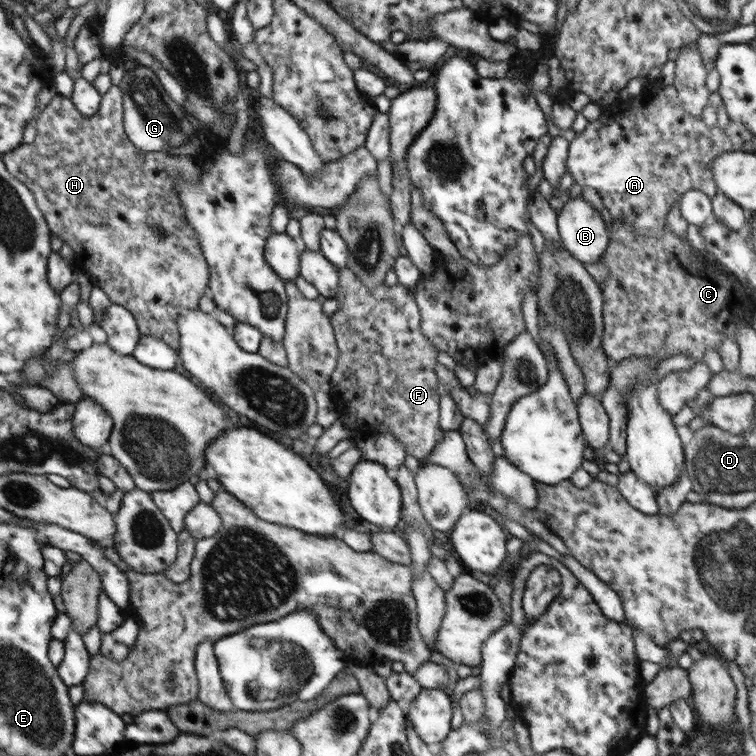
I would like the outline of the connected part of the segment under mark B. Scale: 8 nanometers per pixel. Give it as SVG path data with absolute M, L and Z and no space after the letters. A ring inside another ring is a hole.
M582 197L570 199L557 215L565 249L581 263L597 263L608 248L610 235L602 215Z

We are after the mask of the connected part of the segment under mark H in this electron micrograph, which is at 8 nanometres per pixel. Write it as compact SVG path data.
M112 85L112 88L104 95L103 107L92 116L83 115L75 106L75 103L64 95L56 95L46 105L43 113L37 120L36 139L32 143L24 143L19 149L12 150L6 159L7 169L22 184L25 184L34 192L35 198L38 200L39 209L43 211L50 229L56 235L60 236L63 242L73 248L76 256L76 263L79 269L87 274L91 279L94 287L101 288L109 296L112 302L125 306L136 319L137 327L140 335L156 336L156 338L164 341L166 345L172 347L178 353L180 349L180 340L177 320L183 310L196 310L198 302L206 290L209 289L210 271L205 256L203 255L197 234L185 217L185 210L181 205L175 180L177 174L182 174L183 178L197 182L201 177L201 163L196 162L196 158L189 155L170 155L169 152L146 152L136 148L124 134L123 120L123 92L118 85Z

